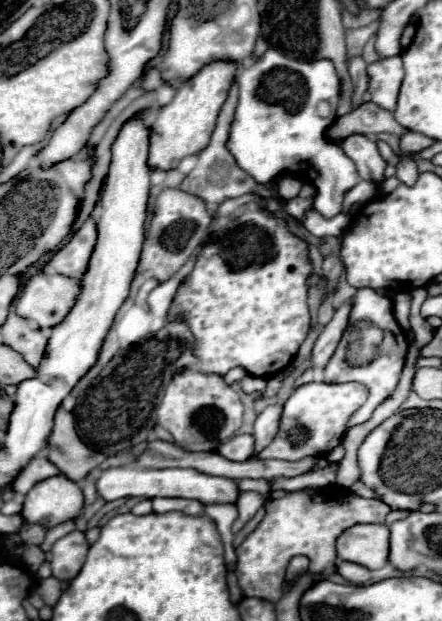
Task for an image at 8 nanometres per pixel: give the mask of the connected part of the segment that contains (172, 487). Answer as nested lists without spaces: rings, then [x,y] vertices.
[[[108,468],[102,470],[100,478],[96,480],[96,492],[106,502],[118,498],[156,498],[156,496],[178,496],[178,498],[194,498],[202,504],[236,504],[240,498],[238,482],[230,478],[216,478],[198,474],[196,470],[136,470],[136,468]]]

